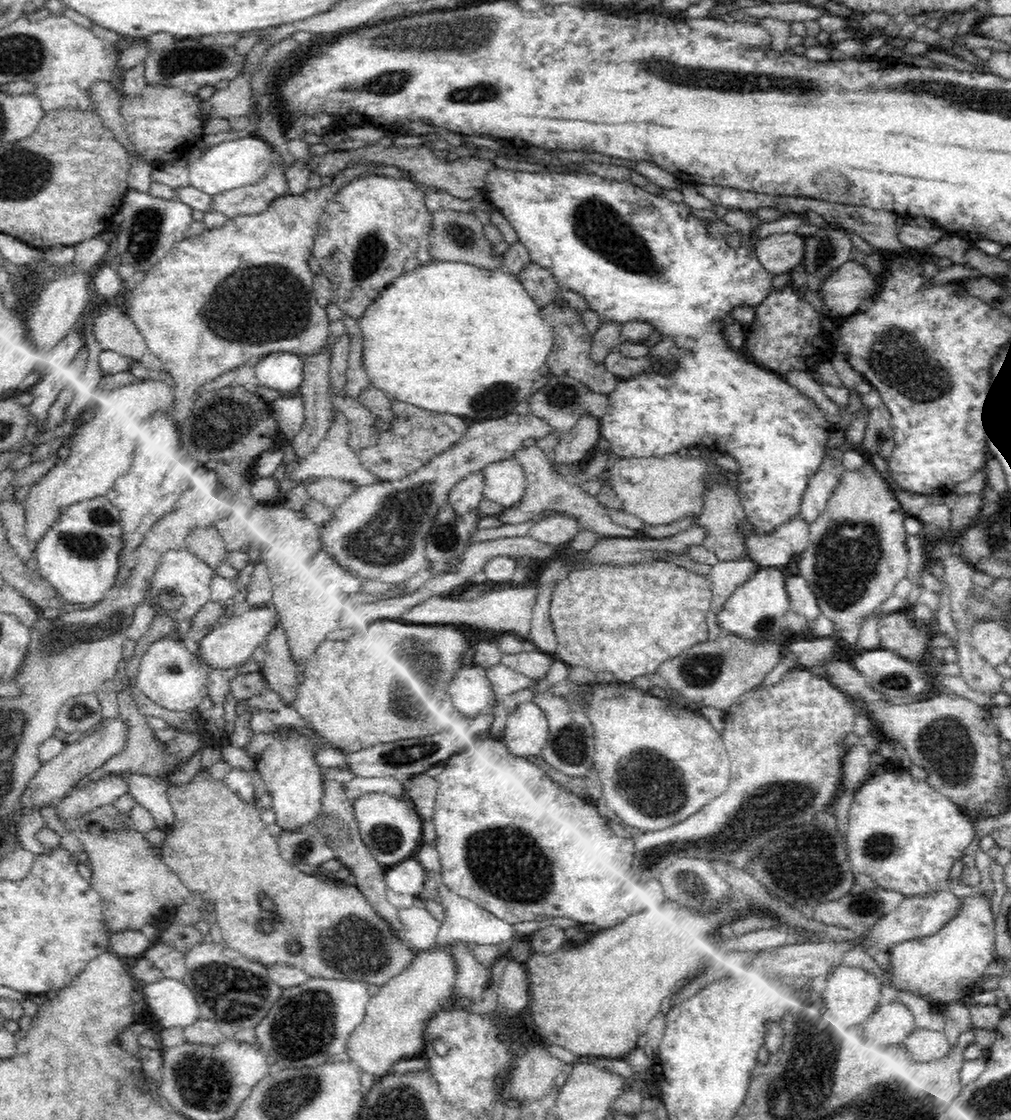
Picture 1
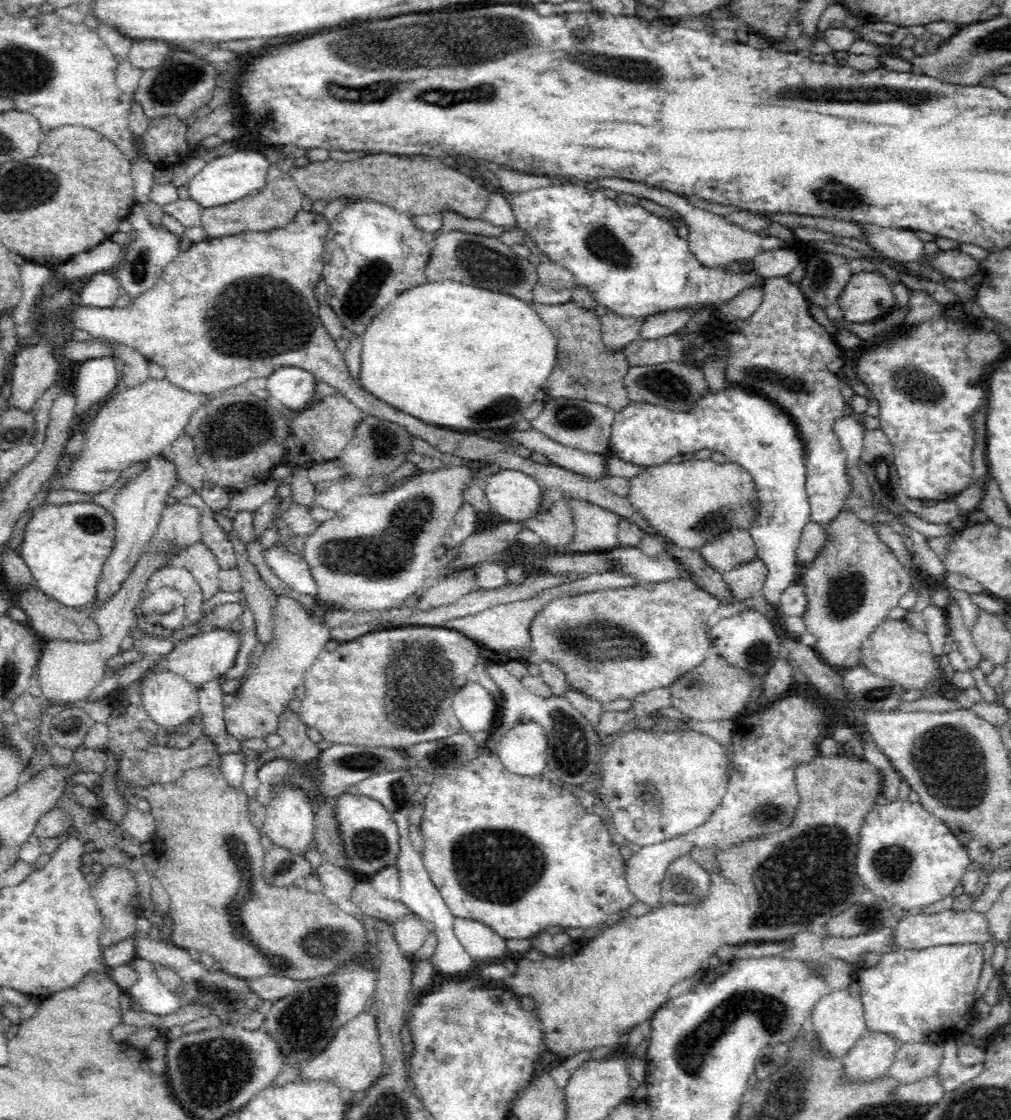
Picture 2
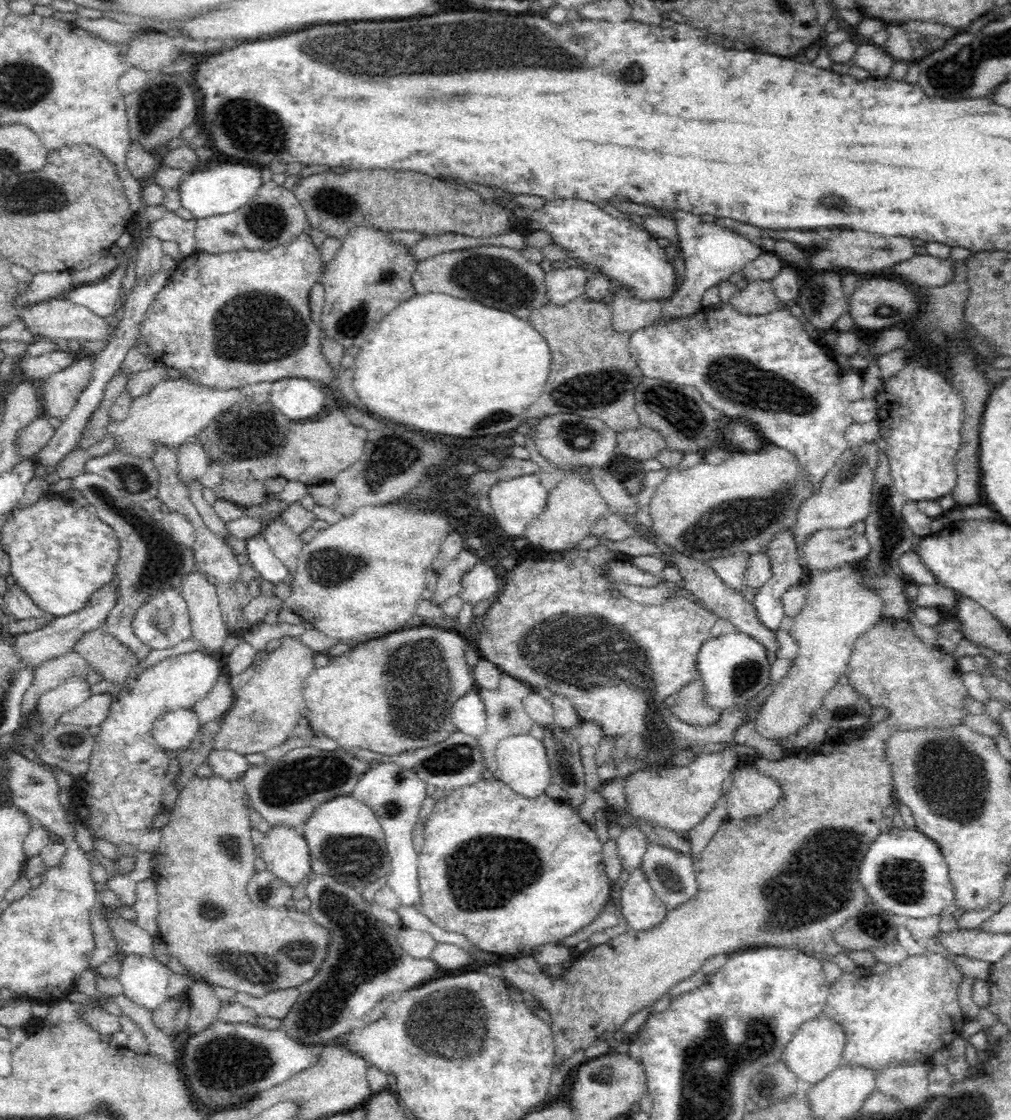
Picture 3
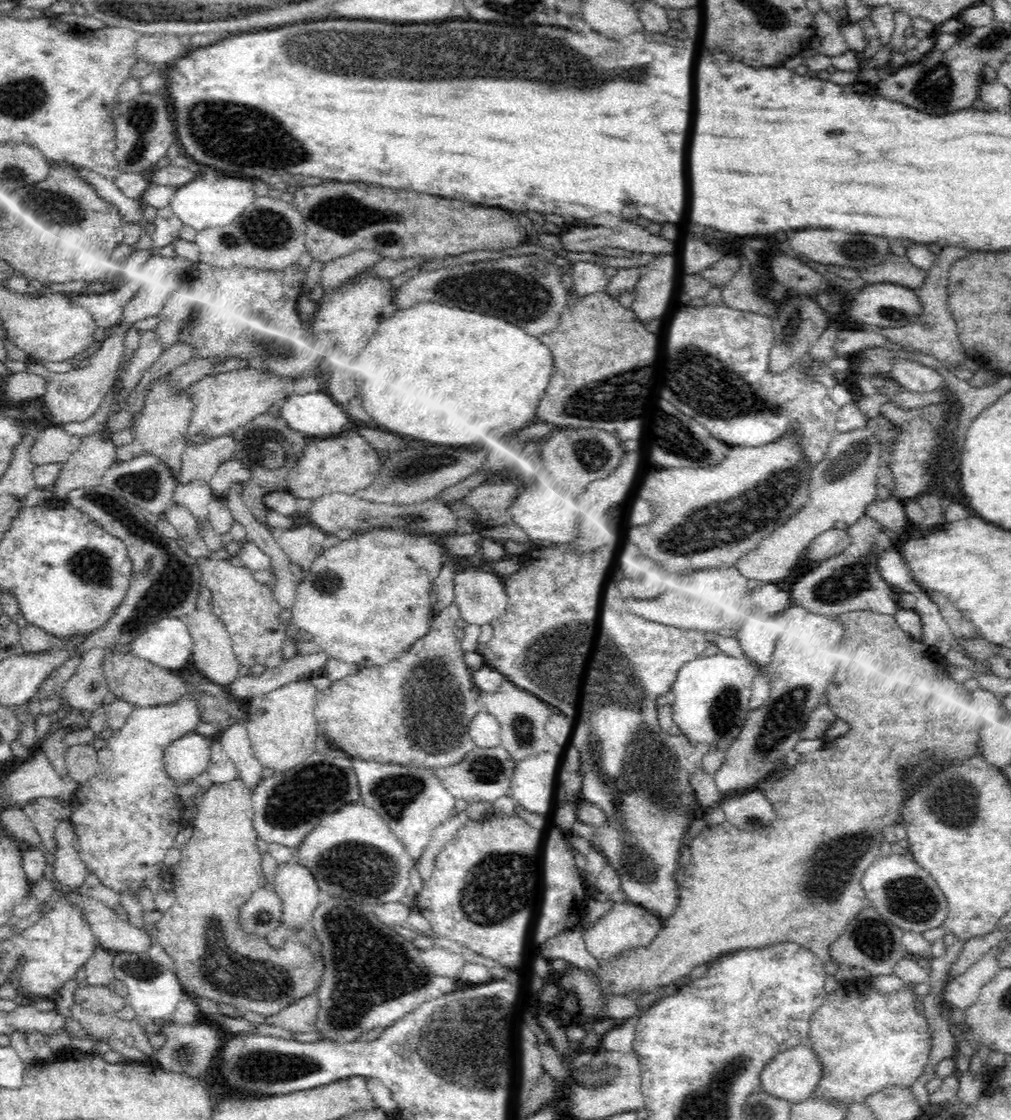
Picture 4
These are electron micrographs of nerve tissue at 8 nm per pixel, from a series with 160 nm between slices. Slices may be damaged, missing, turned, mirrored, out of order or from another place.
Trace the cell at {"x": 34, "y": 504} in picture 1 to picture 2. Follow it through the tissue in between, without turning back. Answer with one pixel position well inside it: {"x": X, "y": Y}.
{"x": 142, "y": 421}

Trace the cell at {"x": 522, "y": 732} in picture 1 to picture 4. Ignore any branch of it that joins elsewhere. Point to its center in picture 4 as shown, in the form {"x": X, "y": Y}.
{"x": 543, "y": 784}

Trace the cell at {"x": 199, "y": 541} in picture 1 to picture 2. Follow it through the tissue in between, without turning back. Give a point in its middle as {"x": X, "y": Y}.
{"x": 198, "y": 557}

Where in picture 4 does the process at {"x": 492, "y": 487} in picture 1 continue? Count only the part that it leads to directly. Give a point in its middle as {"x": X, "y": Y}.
{"x": 546, "y": 512}

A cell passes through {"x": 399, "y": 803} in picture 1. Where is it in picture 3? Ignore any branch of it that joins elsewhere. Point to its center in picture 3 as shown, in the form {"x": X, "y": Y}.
{"x": 345, "y": 840}

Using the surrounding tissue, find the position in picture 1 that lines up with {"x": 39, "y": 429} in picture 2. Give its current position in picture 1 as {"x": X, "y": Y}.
{"x": 43, "y": 432}

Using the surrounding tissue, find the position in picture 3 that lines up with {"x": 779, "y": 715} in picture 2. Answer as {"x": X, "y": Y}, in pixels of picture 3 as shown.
{"x": 779, "y": 715}

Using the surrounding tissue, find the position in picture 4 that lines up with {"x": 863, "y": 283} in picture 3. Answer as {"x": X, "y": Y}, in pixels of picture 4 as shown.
{"x": 849, "y": 279}

